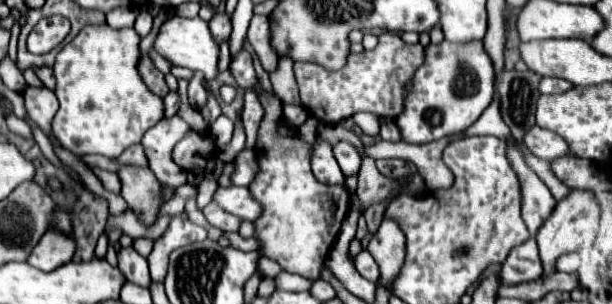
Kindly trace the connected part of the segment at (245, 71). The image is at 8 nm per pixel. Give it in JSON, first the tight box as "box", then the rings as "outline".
{"box":[229,49,257,89],"outline":[[[241,49],[239,53],[235,53],[231,57],[229,69],[231,69],[239,87],[243,87],[243,89],[257,87],[257,75],[253,69],[253,55],[247,49]]]}

